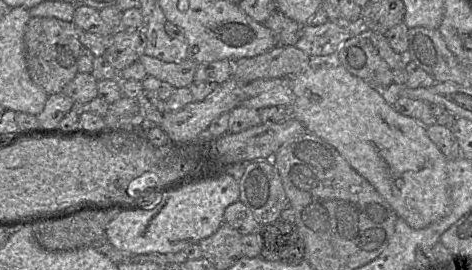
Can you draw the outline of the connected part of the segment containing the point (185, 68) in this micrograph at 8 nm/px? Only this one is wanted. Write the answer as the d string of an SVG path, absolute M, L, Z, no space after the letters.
M142 54L138 61L148 76L169 83L175 89L189 87L194 82L197 63L191 59L179 63L165 63L157 58Z

